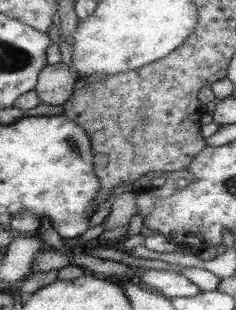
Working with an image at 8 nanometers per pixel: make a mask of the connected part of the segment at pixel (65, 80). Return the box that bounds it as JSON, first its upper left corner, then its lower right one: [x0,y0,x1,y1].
[33,62,76,106]

